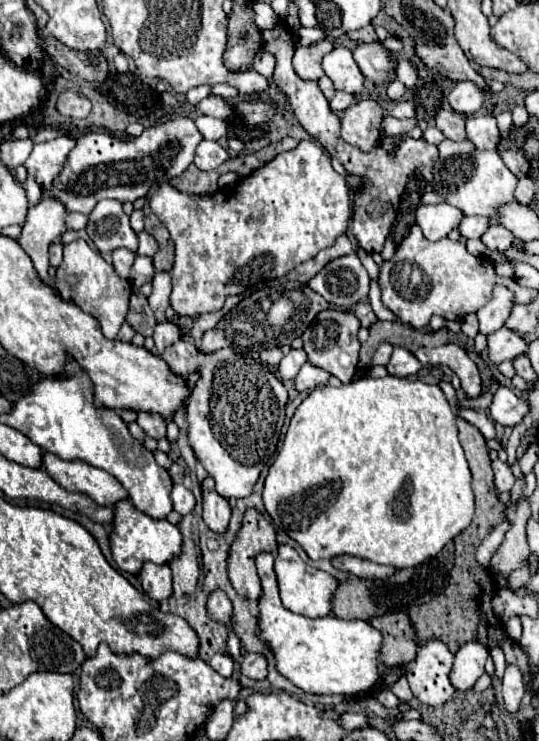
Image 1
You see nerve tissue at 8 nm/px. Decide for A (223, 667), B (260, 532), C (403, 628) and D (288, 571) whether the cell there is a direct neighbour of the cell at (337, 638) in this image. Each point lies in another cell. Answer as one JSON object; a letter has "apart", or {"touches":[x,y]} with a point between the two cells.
{"A":"apart","B":{"touches":[257,571]},"C":{"touches":[381,640]},"D":{"touches":[281,599]}}

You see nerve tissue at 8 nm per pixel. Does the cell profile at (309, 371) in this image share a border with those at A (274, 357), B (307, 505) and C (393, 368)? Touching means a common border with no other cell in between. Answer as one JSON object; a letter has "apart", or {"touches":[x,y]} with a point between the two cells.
{"A":"apart","B":{"touches":[317,387]},"C":"apart"}

